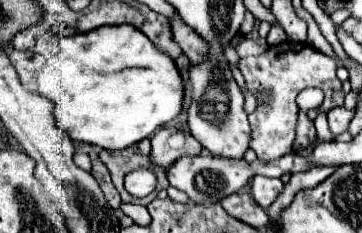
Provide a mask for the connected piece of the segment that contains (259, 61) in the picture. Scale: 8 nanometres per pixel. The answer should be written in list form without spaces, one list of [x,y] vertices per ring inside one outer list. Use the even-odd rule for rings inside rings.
[[[285,41],[285,43],[273,45],[265,55],[239,59],[239,71],[247,85],[255,85],[255,91],[269,93],[269,99],[265,103],[259,103],[257,109],[249,115],[249,123],[253,129],[251,149],[255,151],[258,159],[264,161],[279,159],[293,151],[293,141],[297,133],[297,117],[299,117],[295,97],[301,89],[319,85],[325,91],[325,98],[318,111],[315,109],[309,113],[328,113],[331,109],[344,104],[345,93],[336,75],[337,61],[313,49],[309,43]]]

